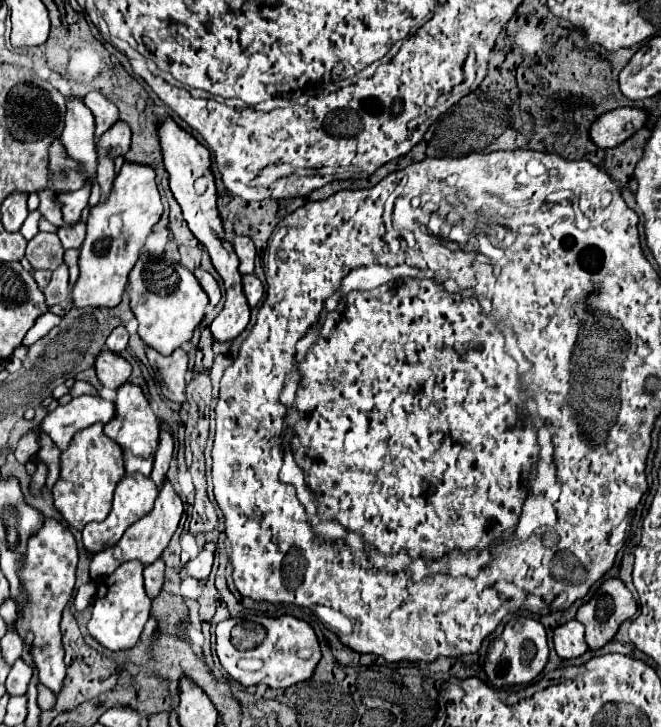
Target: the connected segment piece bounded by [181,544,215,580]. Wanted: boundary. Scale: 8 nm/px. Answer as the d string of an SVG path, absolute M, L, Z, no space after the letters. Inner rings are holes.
M207 544L205 550L195 558L189 560L183 570L181 570L181 578L197 578L197 580L205 580L211 572L211 564L213 564L213 550L215 544Z

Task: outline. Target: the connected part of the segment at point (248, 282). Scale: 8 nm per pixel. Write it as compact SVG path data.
M255 274L243 276L243 292L245 292L247 300L249 300L249 306L255 308L259 304L261 296L263 296L263 284L261 284L261 280Z

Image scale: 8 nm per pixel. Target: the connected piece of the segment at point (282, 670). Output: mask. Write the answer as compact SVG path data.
M283 614L279 618L263 616L259 622L265 626L267 638L263 644L259 644L255 650L249 650L249 652L239 652L231 644L231 630L239 622L239 618L229 618L217 624L217 630L215 630L217 634L215 652L221 660L221 666L229 672L233 680L237 680L243 686L265 684L269 688L289 688L297 682L305 682L313 678L315 668L321 660L321 646L315 636L315 630L305 620L299 620L289 614Z

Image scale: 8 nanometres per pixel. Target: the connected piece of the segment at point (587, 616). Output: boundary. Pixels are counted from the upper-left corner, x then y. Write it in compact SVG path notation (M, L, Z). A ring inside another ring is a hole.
M607 578L589 602L579 606L577 620L585 626L585 640L589 648L605 646L621 626L621 622L633 618L637 602L623 584L621 578Z

